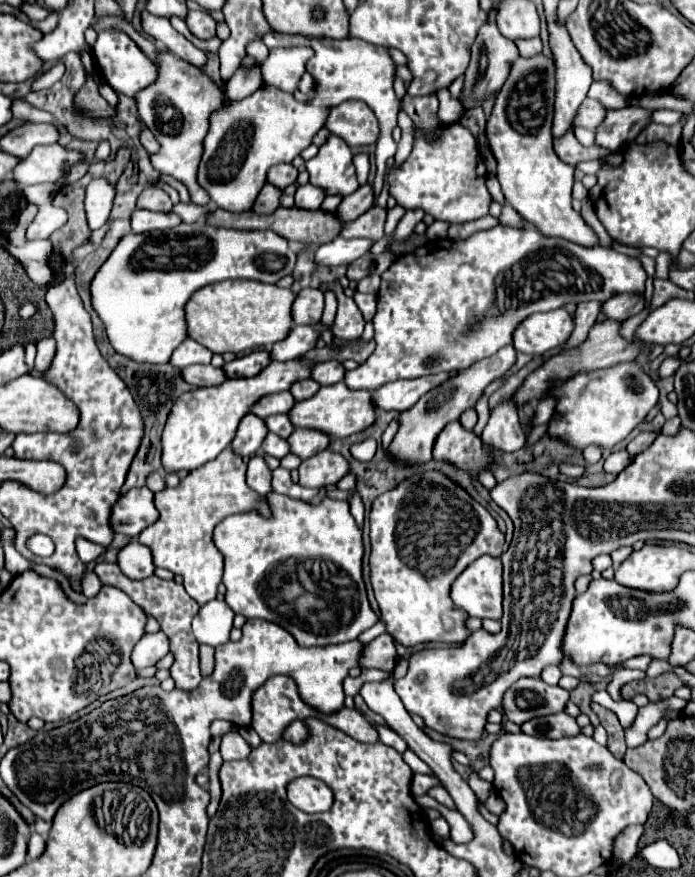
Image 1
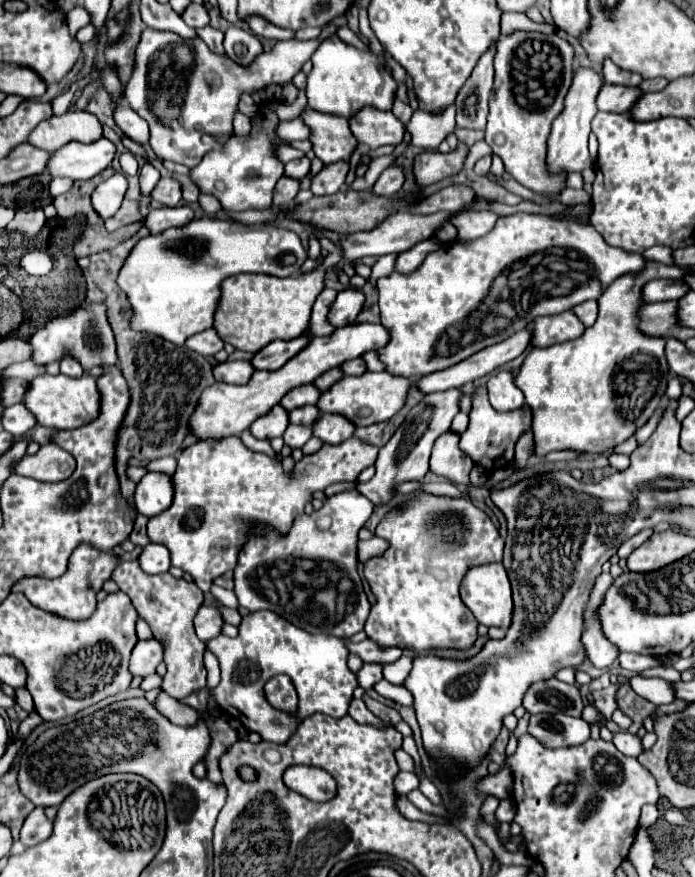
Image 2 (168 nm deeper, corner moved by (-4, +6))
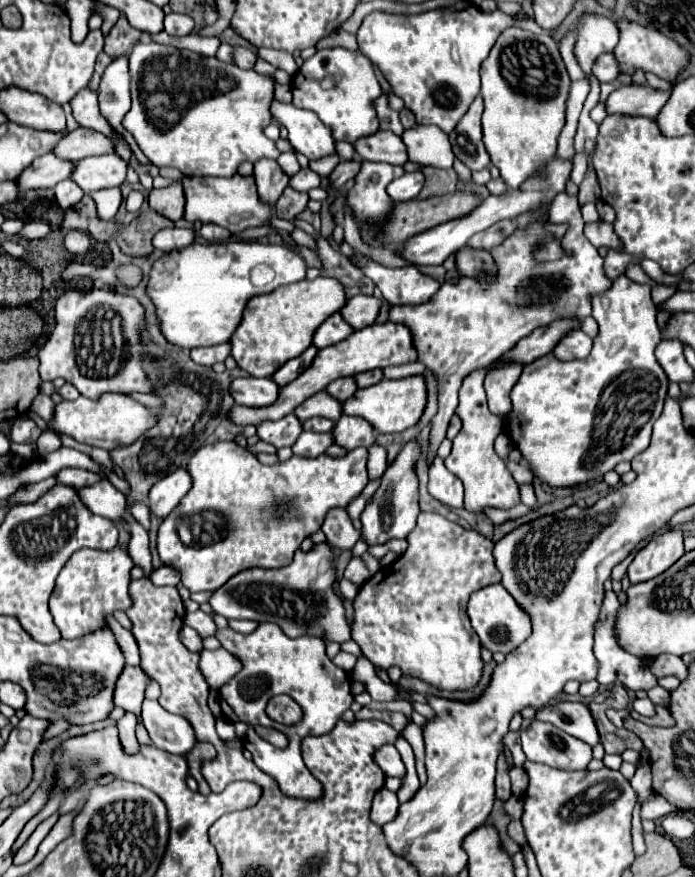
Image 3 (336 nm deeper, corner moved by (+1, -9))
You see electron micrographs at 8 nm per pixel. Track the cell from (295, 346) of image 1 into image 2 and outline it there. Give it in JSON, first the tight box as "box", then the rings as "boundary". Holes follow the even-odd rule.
{"box":[328,288,364,328],"boundary":[[[346,288],[346,290],[338,292],[334,304],[330,306],[328,322],[330,322],[334,328],[342,328],[342,326],[352,324],[354,318],[358,316],[358,312],[362,310],[362,304],[364,304],[364,294],[362,294],[362,290]]]}

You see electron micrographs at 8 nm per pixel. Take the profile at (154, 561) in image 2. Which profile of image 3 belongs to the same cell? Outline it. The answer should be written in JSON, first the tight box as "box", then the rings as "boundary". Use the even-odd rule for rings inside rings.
{"box":[151,567,181,585],"boundary":[[[159,567],[151,575],[151,583],[155,585],[177,585],[181,581],[181,573],[173,567]]]}

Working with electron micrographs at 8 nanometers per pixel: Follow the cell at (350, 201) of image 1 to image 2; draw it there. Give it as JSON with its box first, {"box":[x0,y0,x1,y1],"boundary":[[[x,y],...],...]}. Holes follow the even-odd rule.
{"box":[372,166,404,196],"boundary":[[[390,166],[380,174],[376,184],[372,186],[372,192],[378,192],[378,196],[394,196],[402,190],[402,184],[404,184],[402,168]]]}

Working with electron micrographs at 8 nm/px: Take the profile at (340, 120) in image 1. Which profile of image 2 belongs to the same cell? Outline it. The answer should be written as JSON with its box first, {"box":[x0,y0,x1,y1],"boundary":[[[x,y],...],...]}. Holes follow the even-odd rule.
{"box":[348,106,404,150],"boundary":[[[374,106],[360,108],[348,124],[356,140],[372,150],[384,144],[400,144],[404,136],[404,126],[400,120],[392,112],[384,112]]]}

